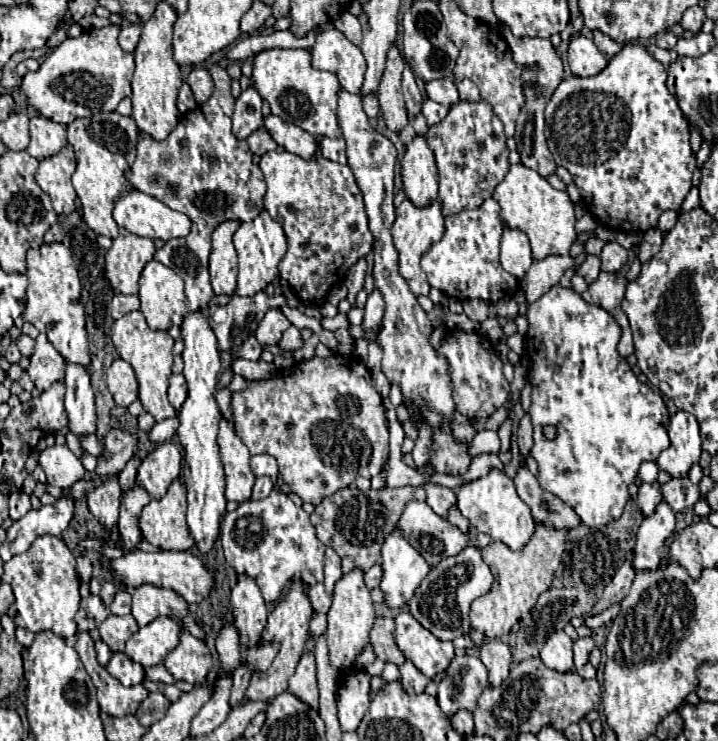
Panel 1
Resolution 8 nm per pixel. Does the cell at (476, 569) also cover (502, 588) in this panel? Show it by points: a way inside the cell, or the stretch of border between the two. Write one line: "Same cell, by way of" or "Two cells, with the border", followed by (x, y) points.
Two cells, with the border (472, 629), (469, 621), (471, 603), (475, 599), (486, 595), (492, 589), (494, 581), (492, 571), (487, 563), (483, 561), (480, 549)

